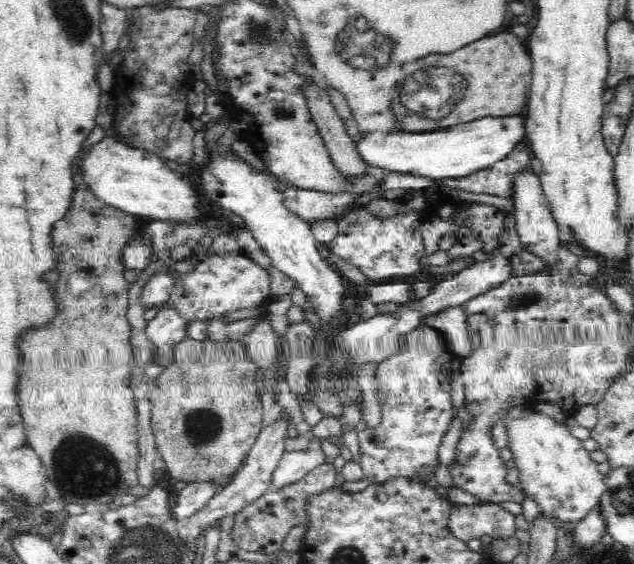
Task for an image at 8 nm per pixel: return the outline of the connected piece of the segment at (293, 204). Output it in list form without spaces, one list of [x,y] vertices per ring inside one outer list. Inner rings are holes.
[[[289,188],[282,194],[284,195],[283,203],[287,209],[309,224],[317,219],[339,218],[345,210],[350,210],[346,207],[347,204],[359,198],[347,193],[327,195],[295,188]]]

